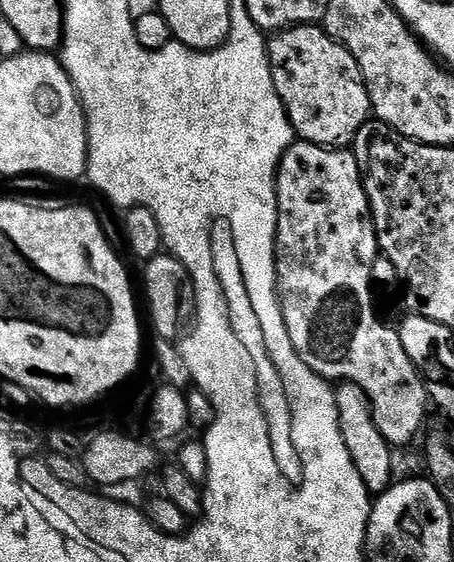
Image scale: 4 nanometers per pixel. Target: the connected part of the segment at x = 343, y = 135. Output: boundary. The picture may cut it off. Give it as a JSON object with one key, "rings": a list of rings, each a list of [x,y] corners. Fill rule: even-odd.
{"rings":[[[324,26],[289,27],[268,36],[269,64],[273,70],[275,89],[285,106],[287,117],[294,132],[304,142],[320,147],[345,149],[357,138],[359,129],[370,122],[371,108],[369,94],[365,88],[365,78],[355,61],[355,57],[339,41],[332,39]]]}

